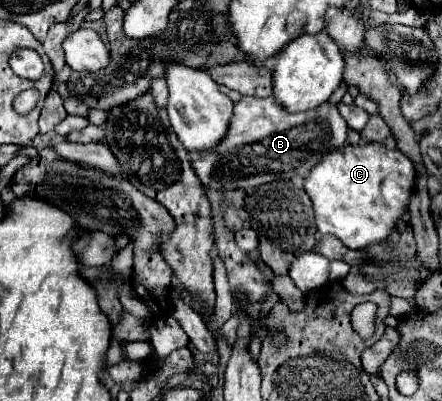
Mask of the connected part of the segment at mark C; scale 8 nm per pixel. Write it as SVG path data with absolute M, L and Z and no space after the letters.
M345 143L339 149L329 149L329 153L311 169L311 173L305 177L305 191L309 199L313 201L313 211L315 211L315 221L319 235L335 235L337 239L343 241L349 249L361 249L371 243L383 243L391 233L403 231L405 223L401 221L403 217L403 205L409 203L413 195L413 185L415 185L415 169L411 161L397 149L387 149L381 143L367 143L367 145L349 145Z

